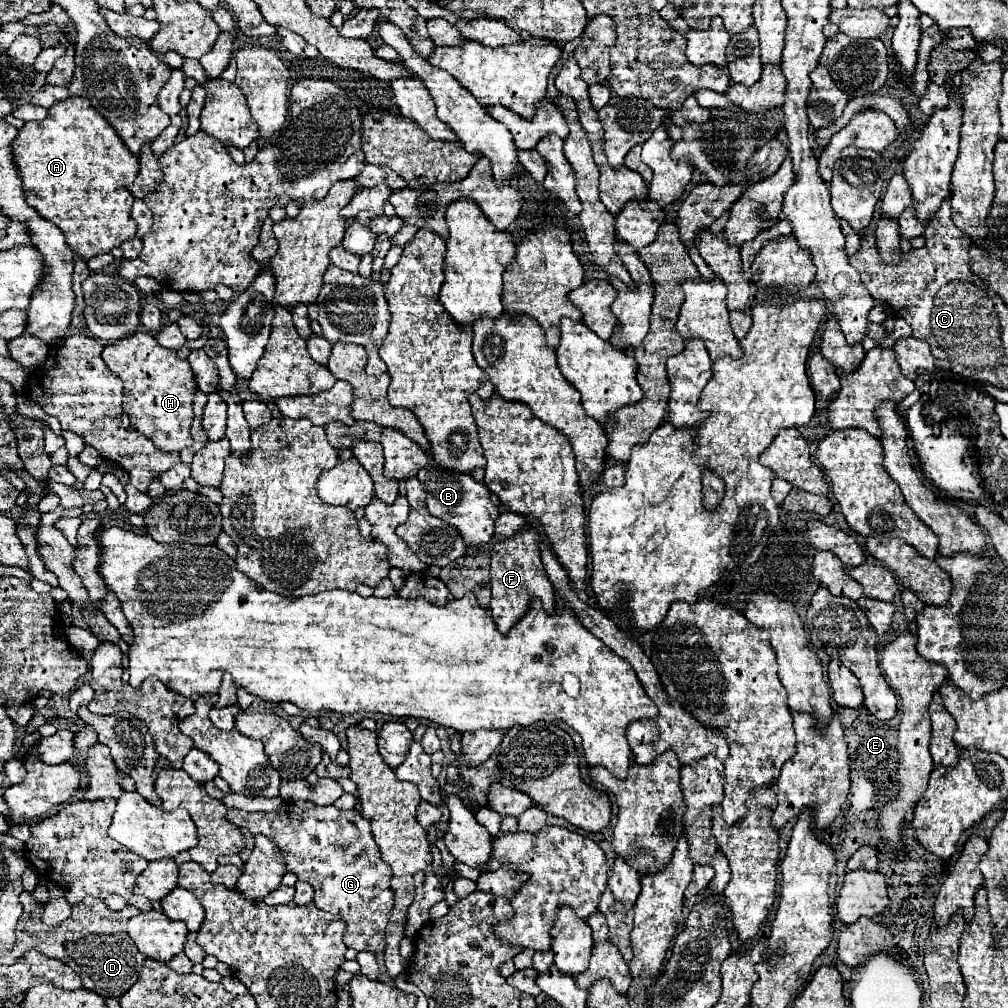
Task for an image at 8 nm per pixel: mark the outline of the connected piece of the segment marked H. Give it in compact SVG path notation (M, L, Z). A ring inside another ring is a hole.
M135 332L121 338L121 342L105 346L103 360L109 370L123 380L123 412L127 412L137 432L145 434L157 448L167 452L193 446L189 428L193 422L191 402L197 392L197 382L187 360L179 358L175 350L159 346L151 332Z

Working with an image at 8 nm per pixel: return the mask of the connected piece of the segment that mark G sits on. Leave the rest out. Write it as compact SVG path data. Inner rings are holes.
M285 804L273 812L229 808L227 818L239 828L267 836L283 850L287 870L315 888L315 906L345 920L347 932L343 942L347 948L369 950L375 954L385 950L385 926L393 908L393 892L389 886L393 872L381 860L367 818L357 810L339 810L335 806L301 810L295 804Z

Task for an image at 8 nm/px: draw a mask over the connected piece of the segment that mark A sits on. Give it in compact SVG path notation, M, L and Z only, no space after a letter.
M69 96L67 100L55 102L47 110L45 120L25 124L13 142L15 162L25 186L27 202L45 220L61 228L71 250L83 260L89 260L101 252L111 252L111 248L135 238L135 222L131 218L131 204L135 198L127 186L139 174L139 158L119 140L115 128L91 108L91 102L81 96Z

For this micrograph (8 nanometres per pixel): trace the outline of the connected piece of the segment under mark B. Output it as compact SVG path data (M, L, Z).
M429 460L427 466L423 466L419 470L417 478L421 482L425 482L427 510L437 518L455 524L455 528L461 532L467 546L481 546L493 538L493 534L495 534L493 526L495 526L495 518L499 516L499 510L491 502L491 494L485 484L475 482L473 476L469 476L469 474L441 468L433 460Z

